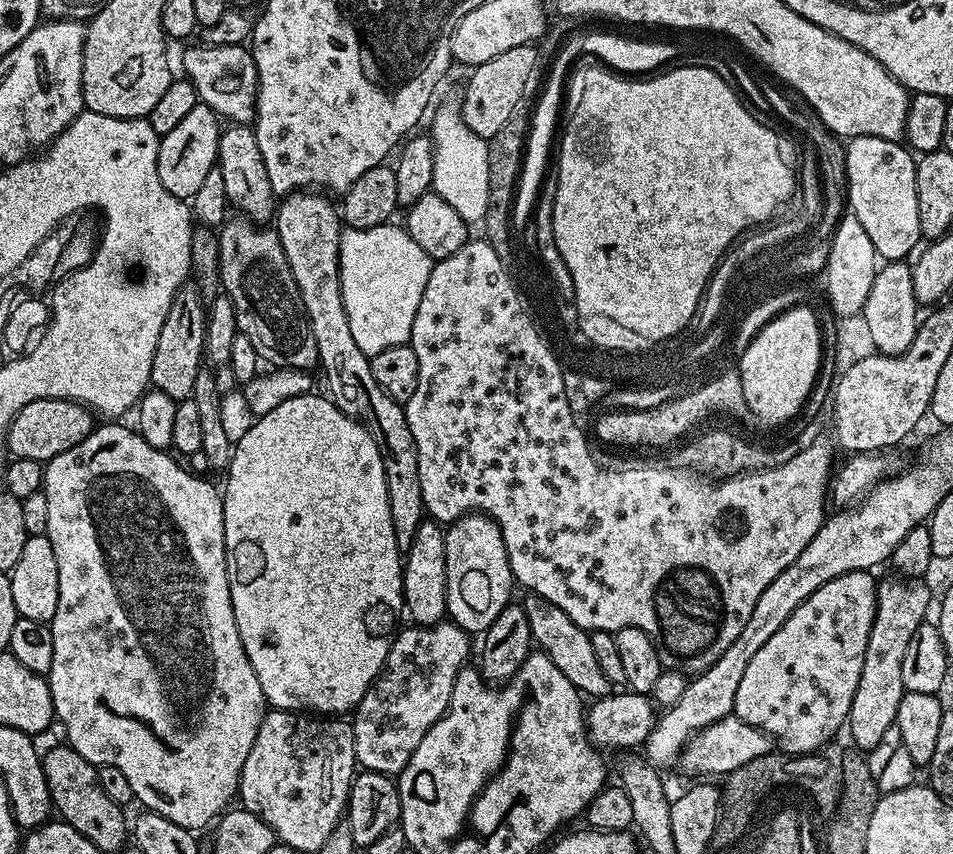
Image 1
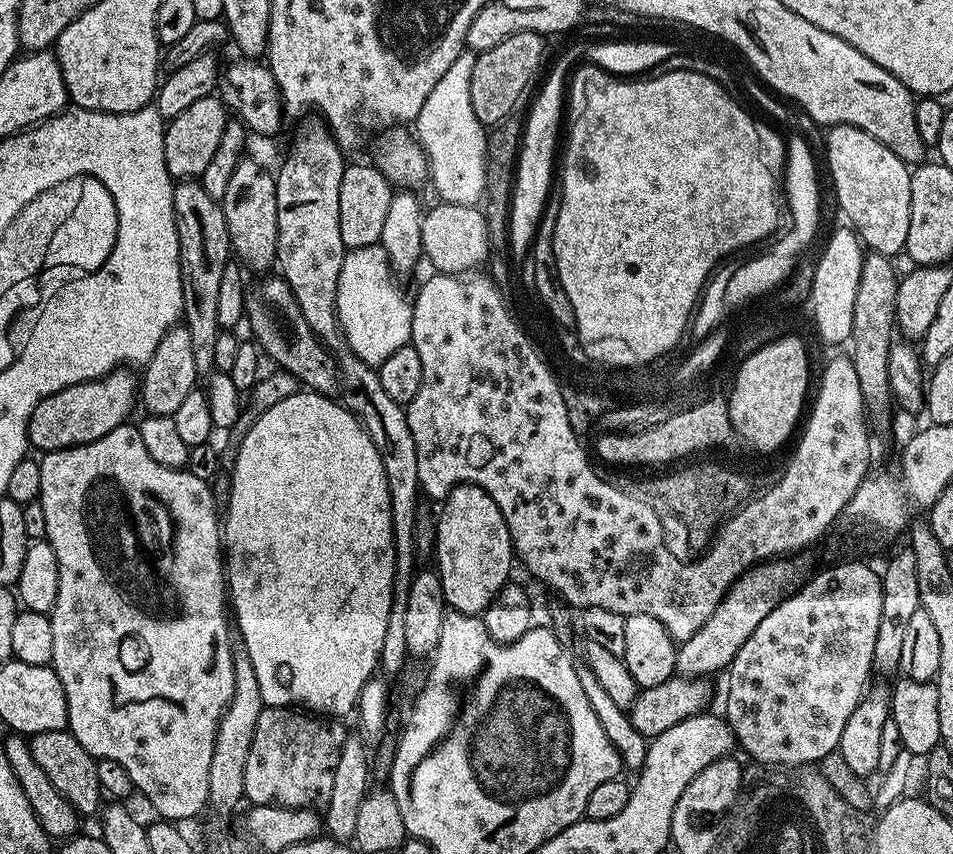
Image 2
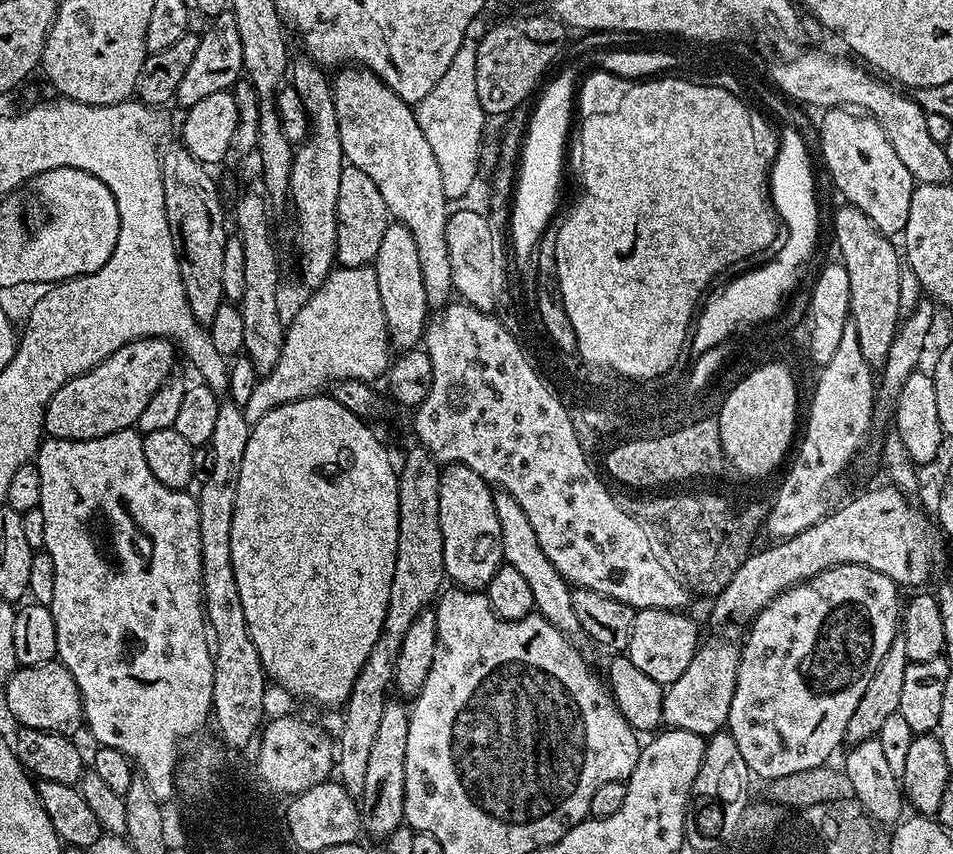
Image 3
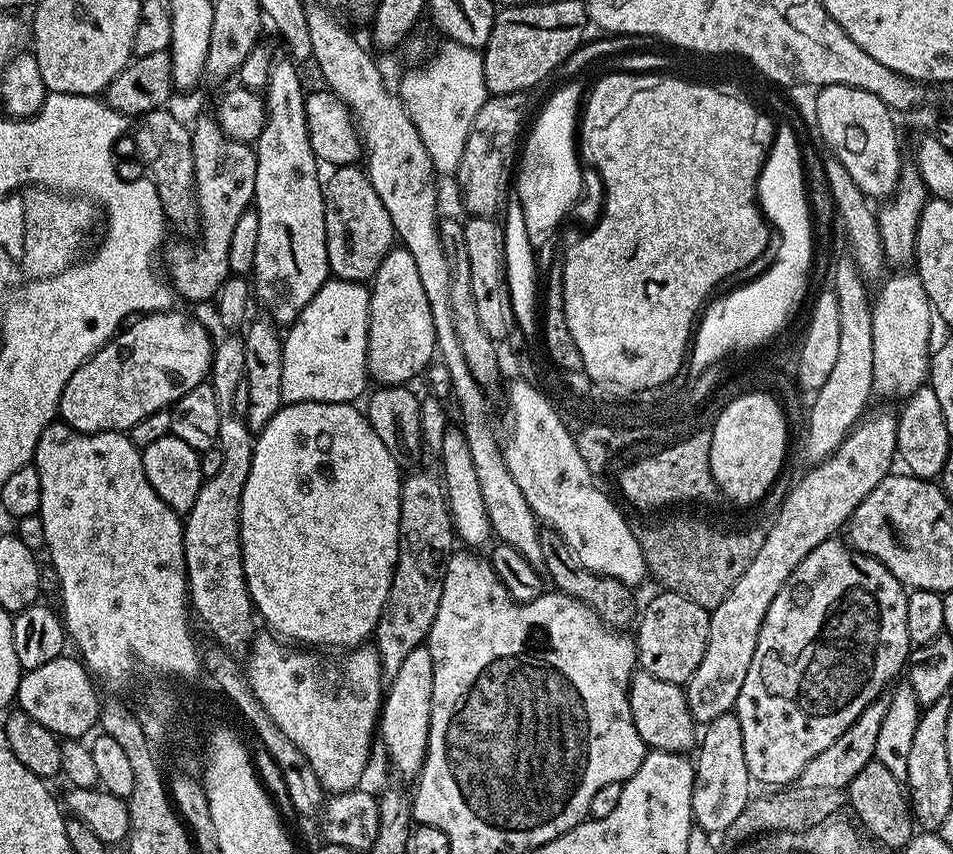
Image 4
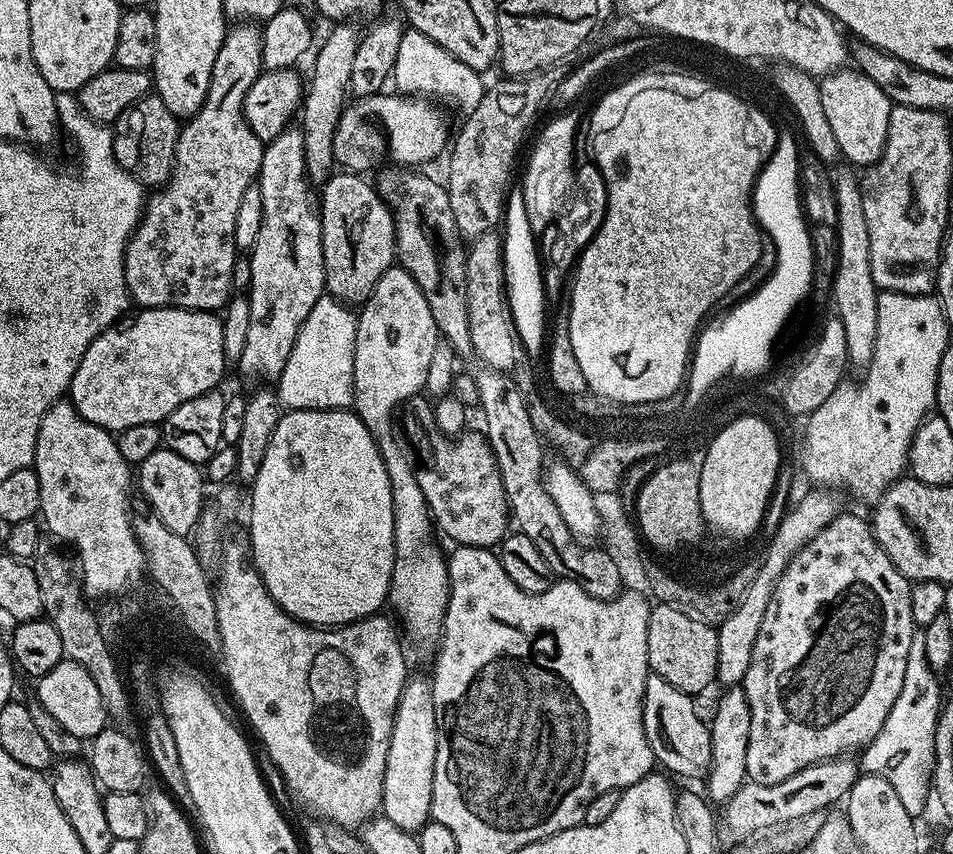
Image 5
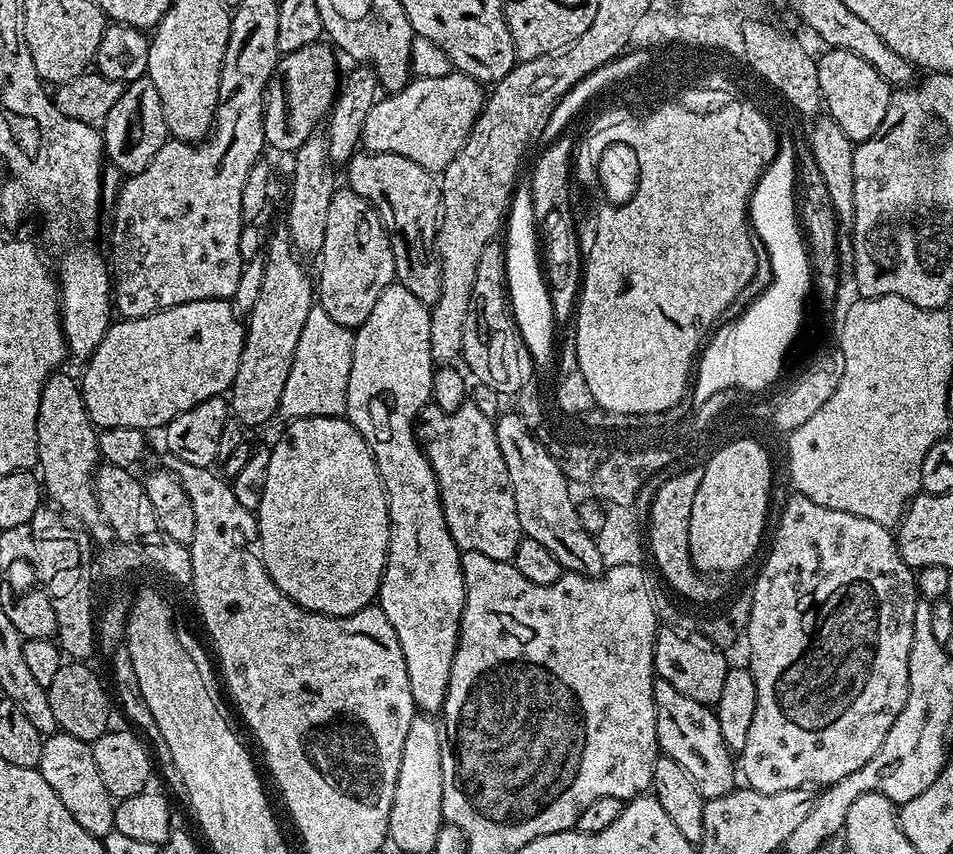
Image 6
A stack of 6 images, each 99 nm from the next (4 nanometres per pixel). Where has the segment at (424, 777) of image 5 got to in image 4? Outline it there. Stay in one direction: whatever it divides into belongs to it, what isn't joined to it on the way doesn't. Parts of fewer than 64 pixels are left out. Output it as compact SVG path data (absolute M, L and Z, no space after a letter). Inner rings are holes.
M421 646L410 650L410 655L398 666L398 674L390 678L384 693L384 703L380 709L380 723L378 725L379 739L384 739L384 748L388 751L388 760L404 776L415 778L420 775L426 746L428 745L428 731L430 730L430 706L432 705L432 683L434 682L434 661L430 658L430 650Z

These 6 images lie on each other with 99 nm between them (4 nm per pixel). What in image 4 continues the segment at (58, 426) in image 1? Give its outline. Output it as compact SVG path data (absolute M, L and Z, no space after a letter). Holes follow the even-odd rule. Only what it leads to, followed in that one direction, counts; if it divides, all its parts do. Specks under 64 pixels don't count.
M176 311L141 315L102 345L76 371L74 378L66 382L66 390L62 390L60 399L59 419L79 432L131 430L138 422L142 422L142 418L171 409L176 400L182 398L182 394L190 394L194 386L205 383L212 365L213 337L208 337L207 330L194 317Z

